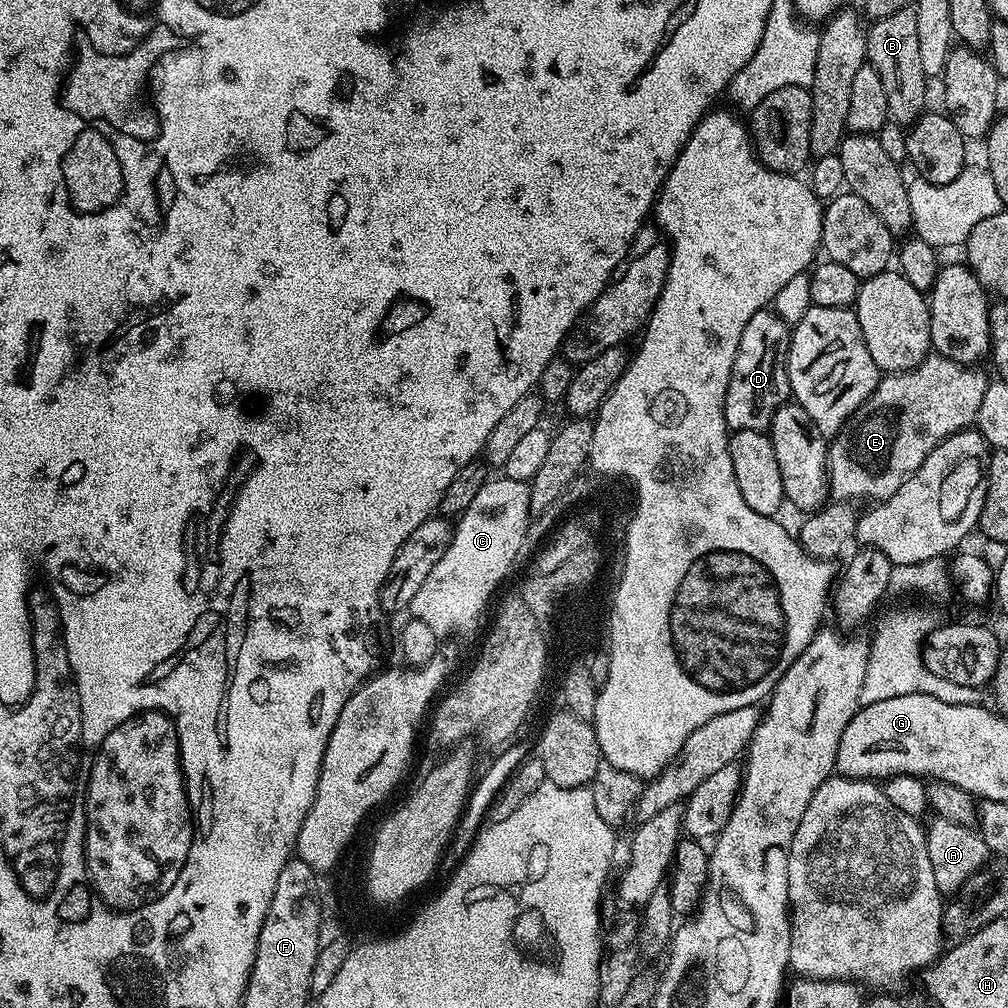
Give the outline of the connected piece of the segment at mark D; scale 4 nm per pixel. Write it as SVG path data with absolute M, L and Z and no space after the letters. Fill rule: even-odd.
M775 311L756 312L754 318L746 322L724 395L724 417L732 432L768 432L774 414L782 405L789 403L792 387L788 377L788 347L791 337L789 324Z

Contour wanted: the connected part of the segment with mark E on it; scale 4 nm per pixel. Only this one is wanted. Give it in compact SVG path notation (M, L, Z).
M929 354L922 363L910 370L906 370L905 372L889 372L881 375L876 388L870 394L870 398L866 398L866 402L862 402L862 406L858 406L858 410L854 410L851 418L836 431L835 436L831 437L828 445L828 487L830 489L831 499L833 501L851 502L859 502L858 500L879 502L890 499L898 490L898 486L902 486L902 482L909 480L920 469L922 462L926 462L930 450L934 450L945 438L952 436L955 432L971 429L975 425L978 406L982 406L982 398L986 395L986 390L990 383L990 377L982 369L983 367L973 366L971 364L959 364L945 356Z

